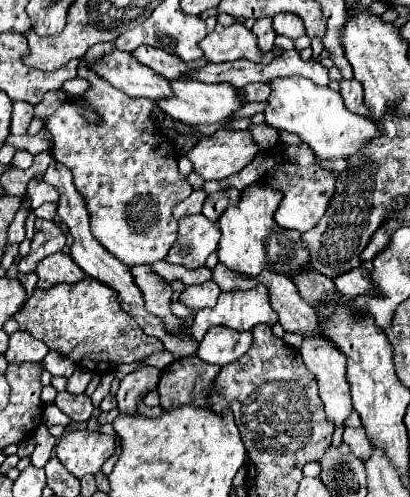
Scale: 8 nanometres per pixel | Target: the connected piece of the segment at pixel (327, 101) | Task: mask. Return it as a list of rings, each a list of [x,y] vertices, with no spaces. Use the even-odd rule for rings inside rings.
[[[285,77],[271,81],[271,95],[267,101],[269,105],[265,109],[265,121],[271,127],[299,135],[323,161],[351,157],[353,153],[359,153],[363,147],[367,147],[371,139],[381,135],[377,123],[365,115],[351,113],[337,91],[315,85],[313,81],[303,77]]]

